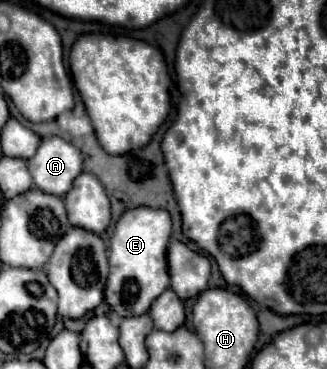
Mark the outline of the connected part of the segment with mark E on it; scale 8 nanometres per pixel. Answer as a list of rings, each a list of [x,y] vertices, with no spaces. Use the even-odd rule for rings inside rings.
[[[133,207],[127,209],[111,237],[109,249],[109,277],[105,287],[105,301],[119,317],[133,317],[139,313],[147,313],[151,301],[169,287],[167,273],[167,243],[171,237],[171,217],[165,209],[151,207]]]

